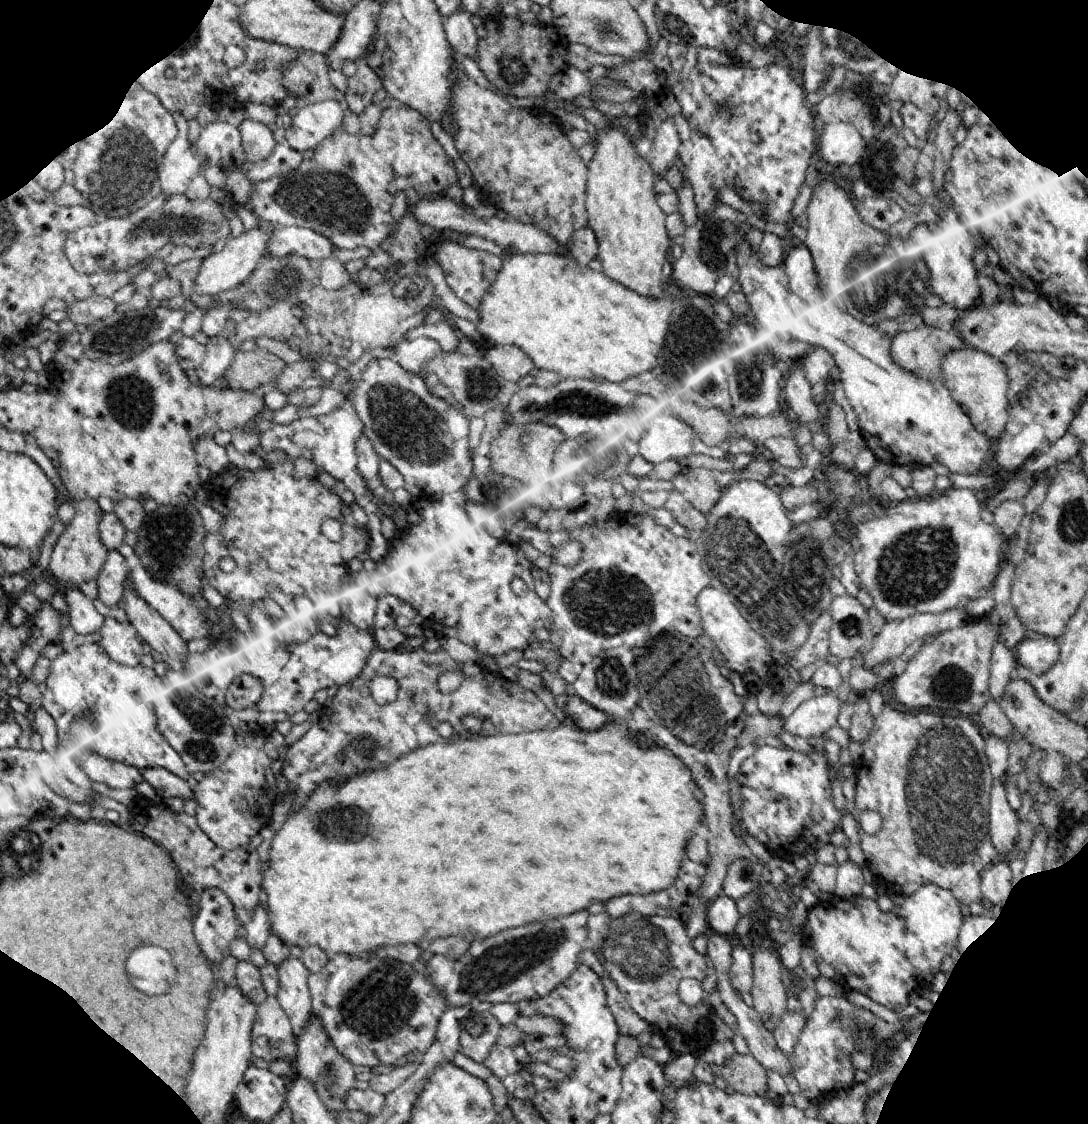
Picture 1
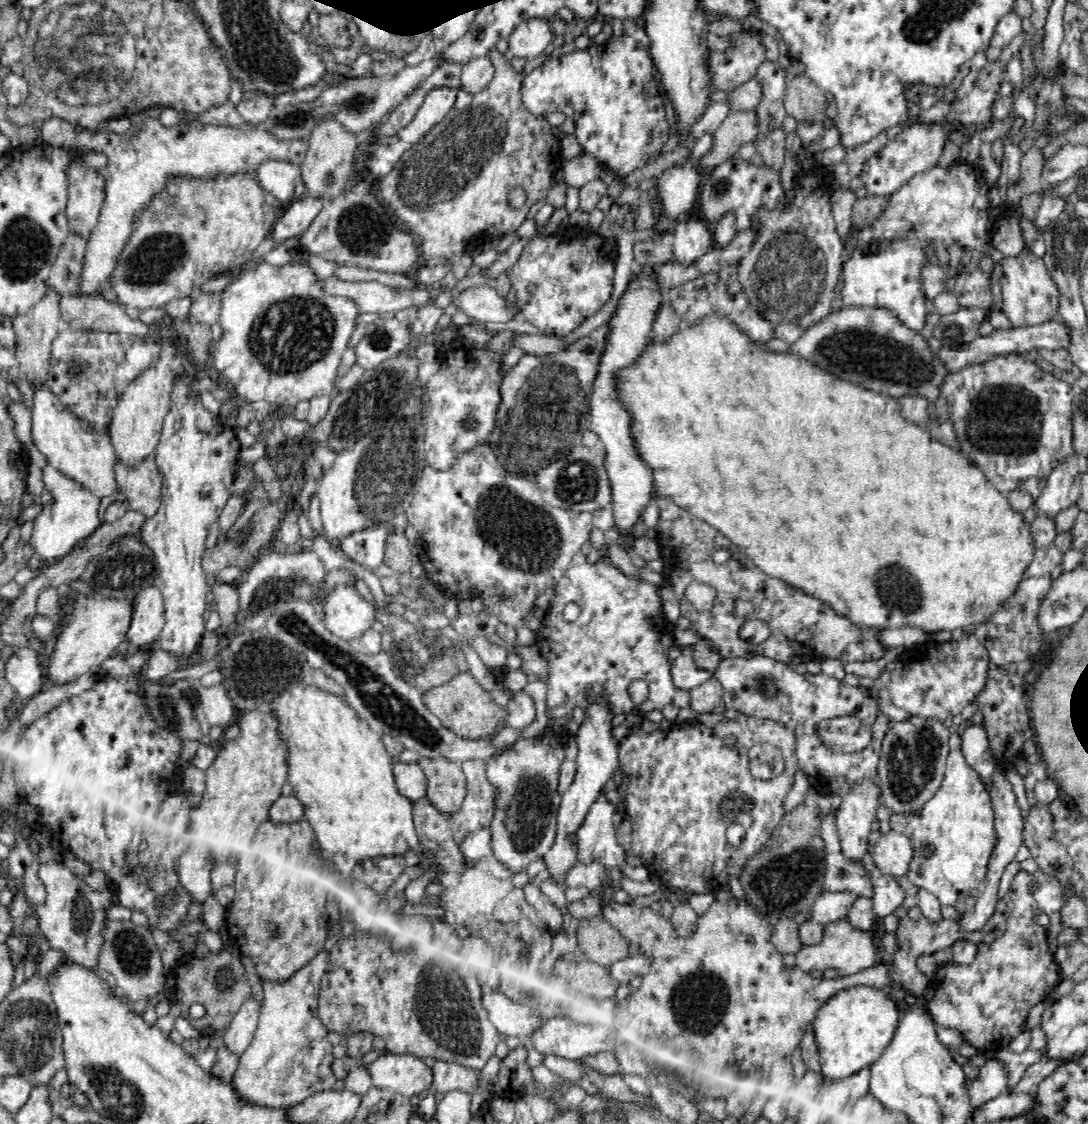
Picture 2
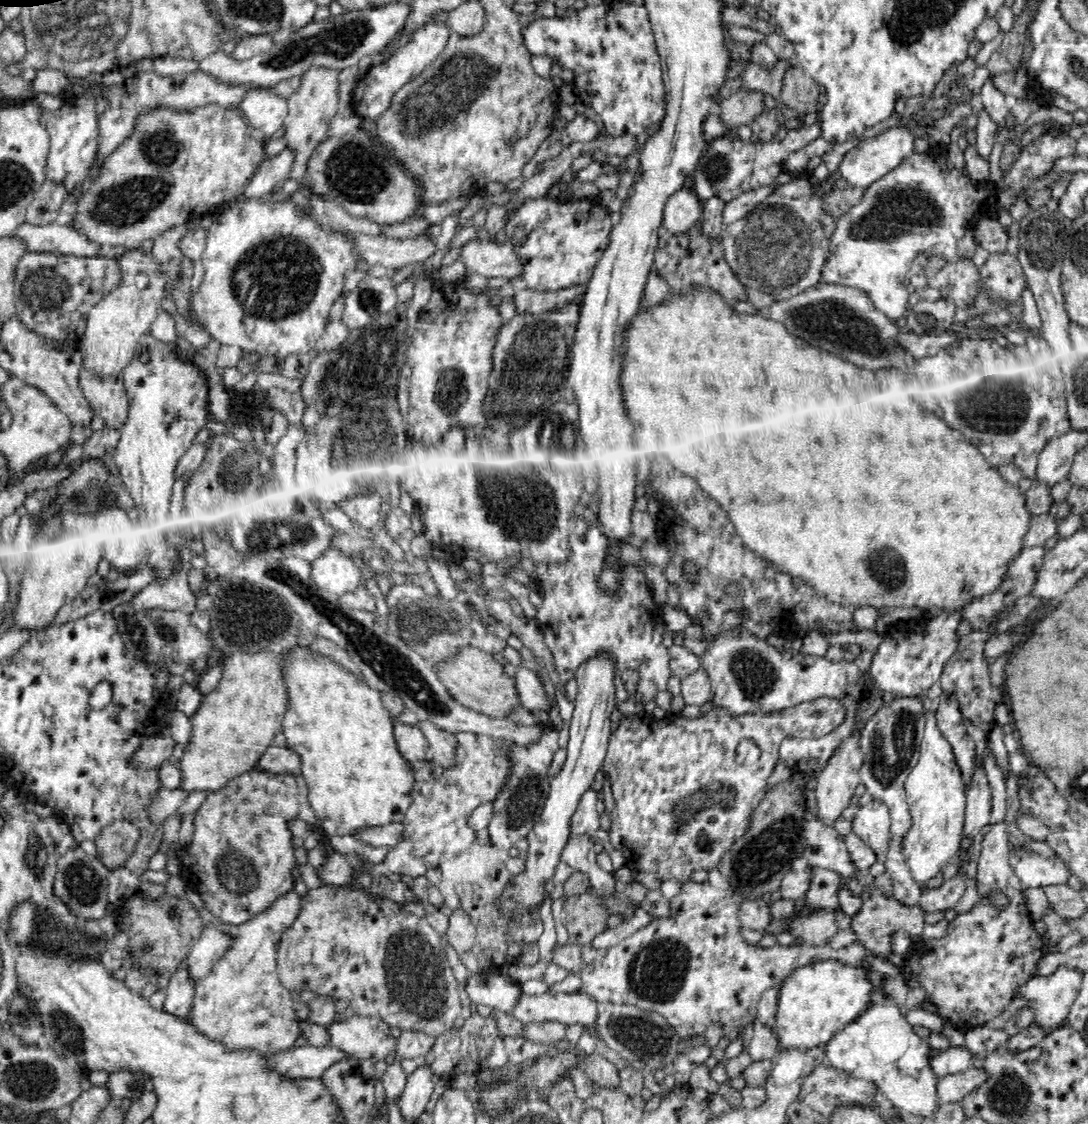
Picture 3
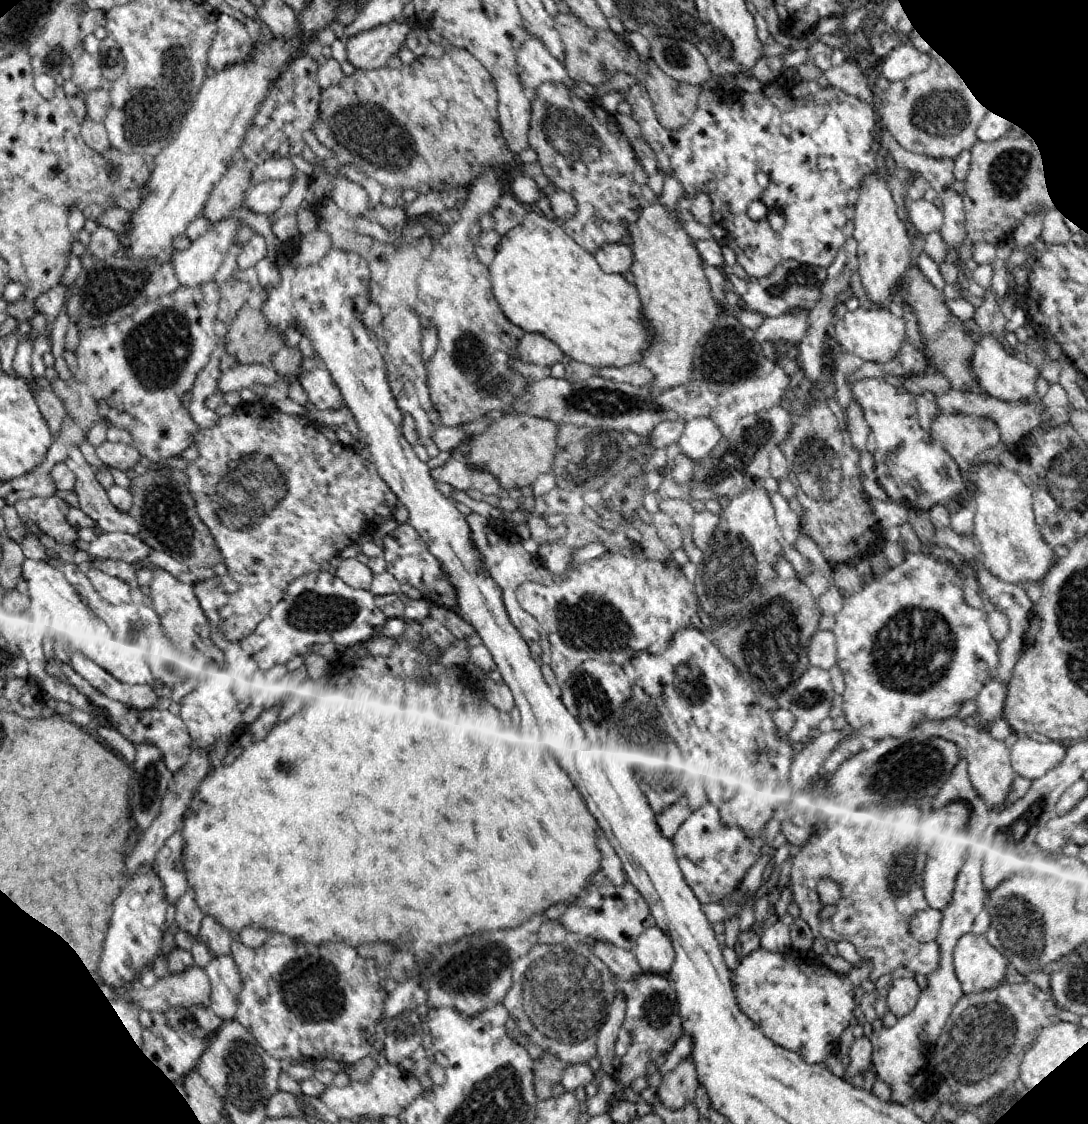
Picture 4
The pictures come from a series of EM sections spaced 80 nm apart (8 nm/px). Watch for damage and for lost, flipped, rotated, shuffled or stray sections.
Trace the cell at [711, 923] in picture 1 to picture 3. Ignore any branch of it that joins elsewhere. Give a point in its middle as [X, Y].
[684, 212]

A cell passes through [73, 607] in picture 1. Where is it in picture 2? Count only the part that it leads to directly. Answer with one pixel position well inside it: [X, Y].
[888, 895]

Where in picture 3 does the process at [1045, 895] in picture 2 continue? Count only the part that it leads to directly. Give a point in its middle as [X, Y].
[1037, 863]

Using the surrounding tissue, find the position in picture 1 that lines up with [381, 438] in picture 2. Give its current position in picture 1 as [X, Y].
[765, 570]

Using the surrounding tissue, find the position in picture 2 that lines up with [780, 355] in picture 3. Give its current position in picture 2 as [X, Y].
[802, 395]

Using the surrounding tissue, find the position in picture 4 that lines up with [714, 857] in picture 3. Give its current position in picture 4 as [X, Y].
[203, 472]

